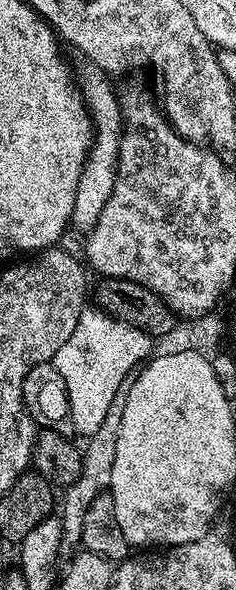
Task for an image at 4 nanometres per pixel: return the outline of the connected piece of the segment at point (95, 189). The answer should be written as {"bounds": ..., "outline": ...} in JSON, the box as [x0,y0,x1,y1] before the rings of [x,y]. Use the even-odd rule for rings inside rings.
{"bounds":[71,59,125,234],"outline":[[[87,59],[80,61],[81,69],[76,69],[75,83],[81,90],[81,97],[89,108],[93,118],[93,145],[89,147],[89,157],[85,159],[83,174],[79,178],[79,186],[75,190],[75,206],[71,210],[71,224],[81,234],[88,234],[99,222],[99,214],[103,214],[103,206],[107,206],[107,198],[111,198],[111,190],[115,190],[117,177],[117,159],[121,149],[121,131],[125,128],[125,120],[121,116],[121,97],[115,91],[110,73],[105,72],[95,62]]]}

